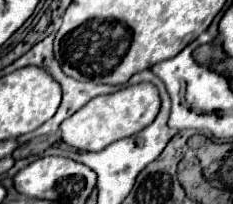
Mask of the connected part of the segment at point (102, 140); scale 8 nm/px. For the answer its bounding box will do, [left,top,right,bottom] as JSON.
[61,82,161,150]

